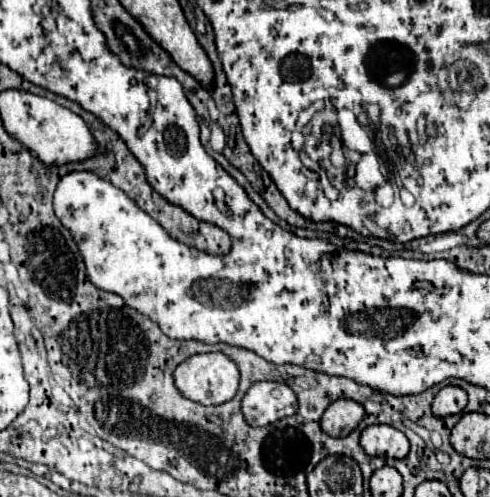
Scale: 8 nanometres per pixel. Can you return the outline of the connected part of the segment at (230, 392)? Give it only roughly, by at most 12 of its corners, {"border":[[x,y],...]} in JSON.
{"border":[[224,353],[176,367],[184,397],[220,405],[236,395],[240,369]]}

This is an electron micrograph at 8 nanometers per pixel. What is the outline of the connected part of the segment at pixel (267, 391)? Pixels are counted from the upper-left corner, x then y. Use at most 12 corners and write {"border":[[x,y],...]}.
{"border":[[254,383],[242,401],[252,427],[296,413],[296,393],[286,383]]}

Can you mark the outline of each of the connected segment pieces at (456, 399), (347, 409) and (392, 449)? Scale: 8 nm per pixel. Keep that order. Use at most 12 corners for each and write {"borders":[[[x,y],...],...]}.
{"borders":[[[446,385],[434,397],[436,417],[464,411],[468,395],[458,385]],[[338,399],[322,415],[330,437],[346,437],[364,419],[354,399]],[[370,425],[360,445],[368,455],[402,459],[406,435],[390,425]]]}

